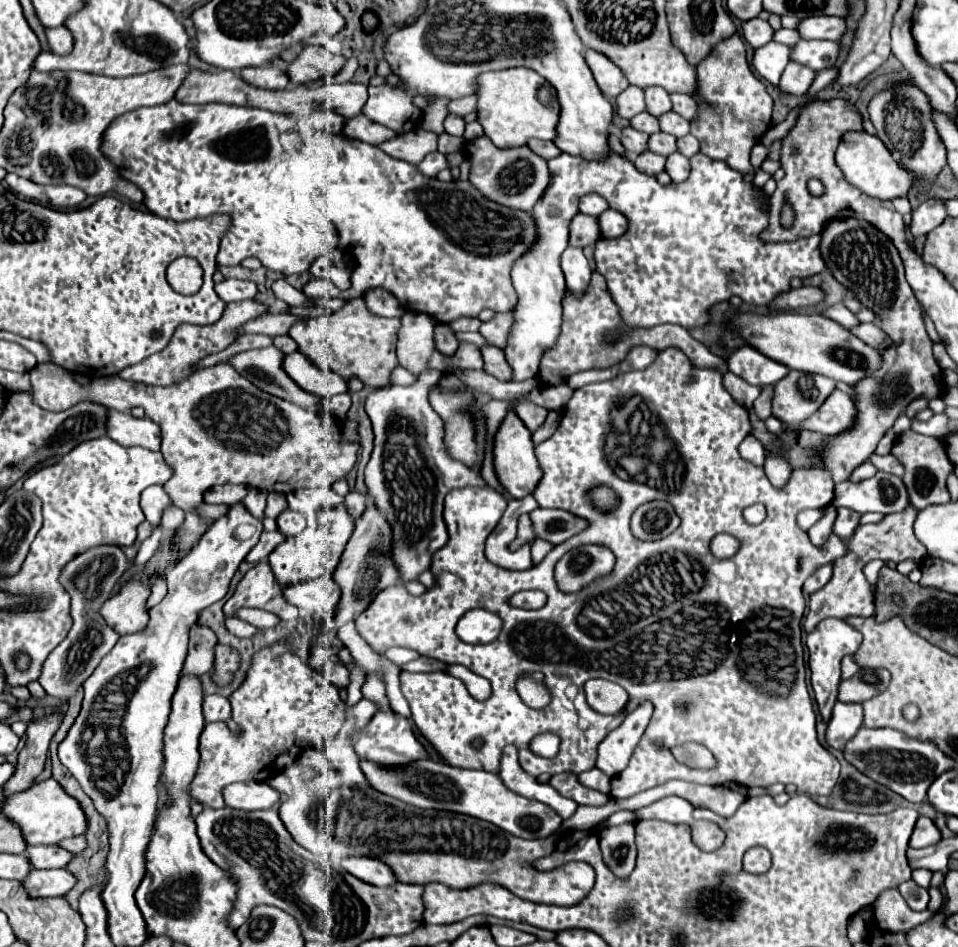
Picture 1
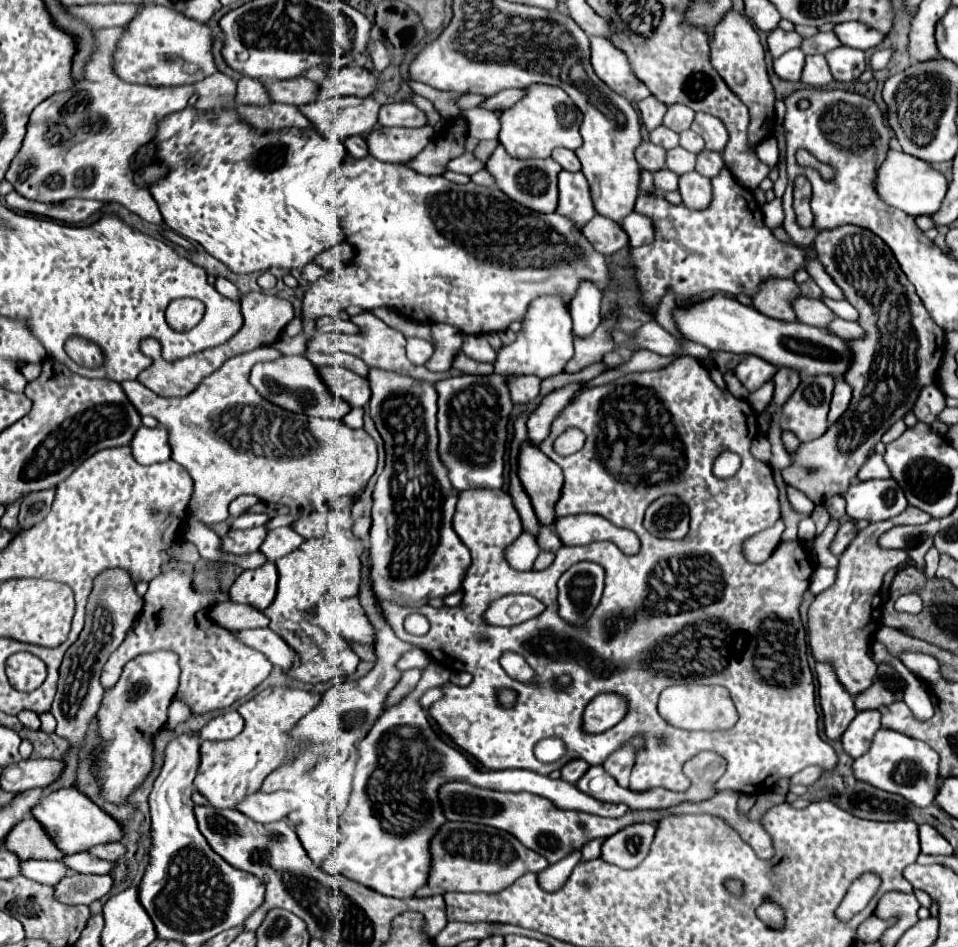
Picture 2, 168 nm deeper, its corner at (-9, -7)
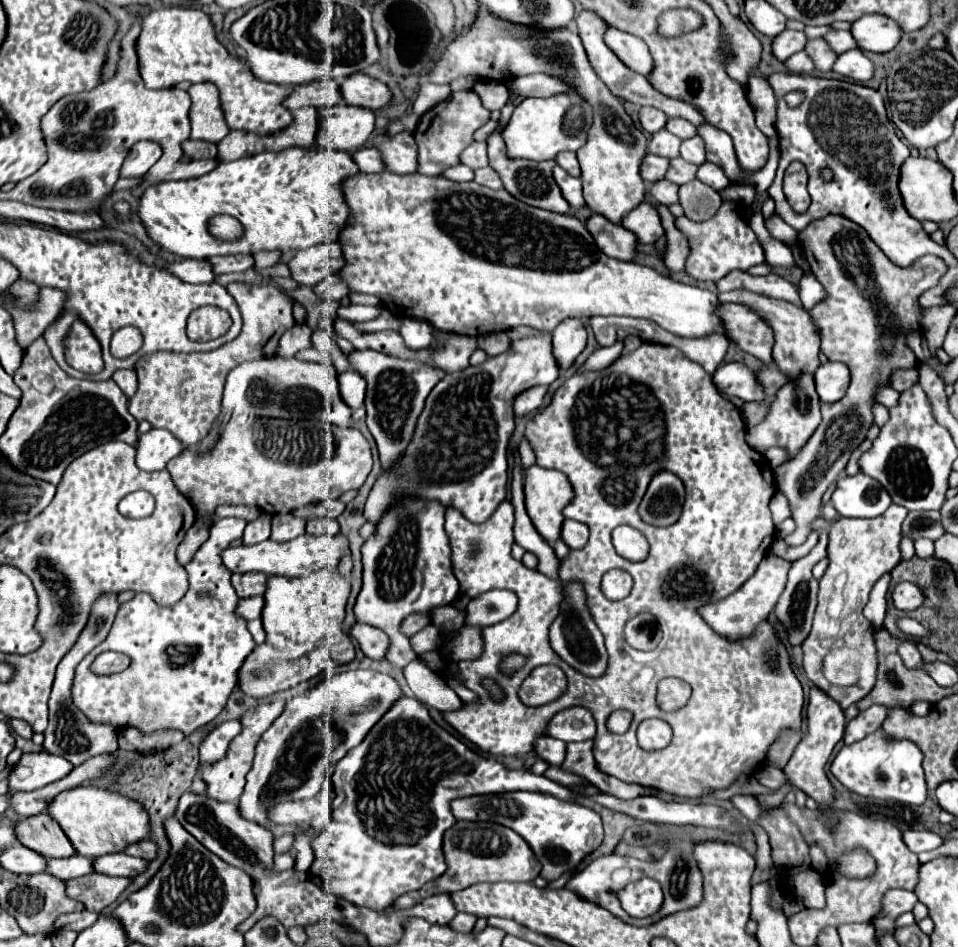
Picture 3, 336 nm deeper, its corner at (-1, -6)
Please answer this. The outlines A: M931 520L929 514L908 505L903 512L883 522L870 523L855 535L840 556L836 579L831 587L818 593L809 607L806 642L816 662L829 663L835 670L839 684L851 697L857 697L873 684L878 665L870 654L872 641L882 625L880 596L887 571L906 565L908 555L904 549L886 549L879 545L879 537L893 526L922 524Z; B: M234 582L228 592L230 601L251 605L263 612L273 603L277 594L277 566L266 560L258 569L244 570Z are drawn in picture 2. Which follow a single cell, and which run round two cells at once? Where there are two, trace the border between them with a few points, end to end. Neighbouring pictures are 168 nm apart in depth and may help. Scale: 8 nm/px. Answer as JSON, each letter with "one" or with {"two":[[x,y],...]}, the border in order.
{"A":"one","B":"one"}

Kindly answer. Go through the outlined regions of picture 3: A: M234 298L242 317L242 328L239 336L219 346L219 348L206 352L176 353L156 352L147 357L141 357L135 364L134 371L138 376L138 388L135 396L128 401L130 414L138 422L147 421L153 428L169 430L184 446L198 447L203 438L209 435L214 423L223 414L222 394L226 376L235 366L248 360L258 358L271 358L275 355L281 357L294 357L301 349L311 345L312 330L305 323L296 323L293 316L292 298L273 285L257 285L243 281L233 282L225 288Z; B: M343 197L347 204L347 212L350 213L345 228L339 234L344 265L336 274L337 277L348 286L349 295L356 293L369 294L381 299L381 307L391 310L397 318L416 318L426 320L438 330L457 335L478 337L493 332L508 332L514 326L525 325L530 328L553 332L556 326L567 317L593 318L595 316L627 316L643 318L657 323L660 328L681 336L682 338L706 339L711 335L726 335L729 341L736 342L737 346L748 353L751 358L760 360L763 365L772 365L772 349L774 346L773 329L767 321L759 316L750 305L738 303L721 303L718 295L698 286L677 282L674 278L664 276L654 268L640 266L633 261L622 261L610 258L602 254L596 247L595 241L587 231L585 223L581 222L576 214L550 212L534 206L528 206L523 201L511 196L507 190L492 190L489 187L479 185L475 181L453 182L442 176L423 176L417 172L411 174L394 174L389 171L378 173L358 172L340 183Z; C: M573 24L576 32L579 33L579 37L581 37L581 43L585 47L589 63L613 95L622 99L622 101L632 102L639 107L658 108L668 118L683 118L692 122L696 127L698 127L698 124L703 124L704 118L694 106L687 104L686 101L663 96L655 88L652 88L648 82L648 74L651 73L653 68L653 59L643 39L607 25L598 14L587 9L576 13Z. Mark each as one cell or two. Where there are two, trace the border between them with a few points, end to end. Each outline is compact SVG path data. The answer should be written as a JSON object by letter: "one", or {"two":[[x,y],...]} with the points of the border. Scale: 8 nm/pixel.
{"A":{"two":[[296,323],[279,338],[275,351],[276,354]]},"B":{"two":[[722,303],[718,310],[718,315],[724,325],[725,333]]},"C":{"two":[[608,25],[603,29],[602,37],[604,43],[626,65],[647,77]]}}

